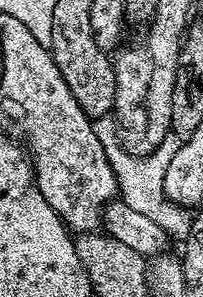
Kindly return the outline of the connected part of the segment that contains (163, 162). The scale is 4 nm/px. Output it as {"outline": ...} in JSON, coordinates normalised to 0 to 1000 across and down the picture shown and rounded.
{"outline":[[[562,394],[473,397],[458,421],[478,444],[478,471],[498,471],[498,502],[517,512],[517,539],[537,539],[537,566],[557,566],[581,663],[670,714],[778,737],[803,694],[813,697],[803,660],[813,566],[833,566],[833,539],[852,539],[852,512],[872,512],[872,498],[892,488],[892,468],[867,451],[833,448],[813,458],[813,471],[793,471],[793,485],[764,508],[724,519],[709,532],[680,532],[596,485],[586,428],[571,424]]]}

